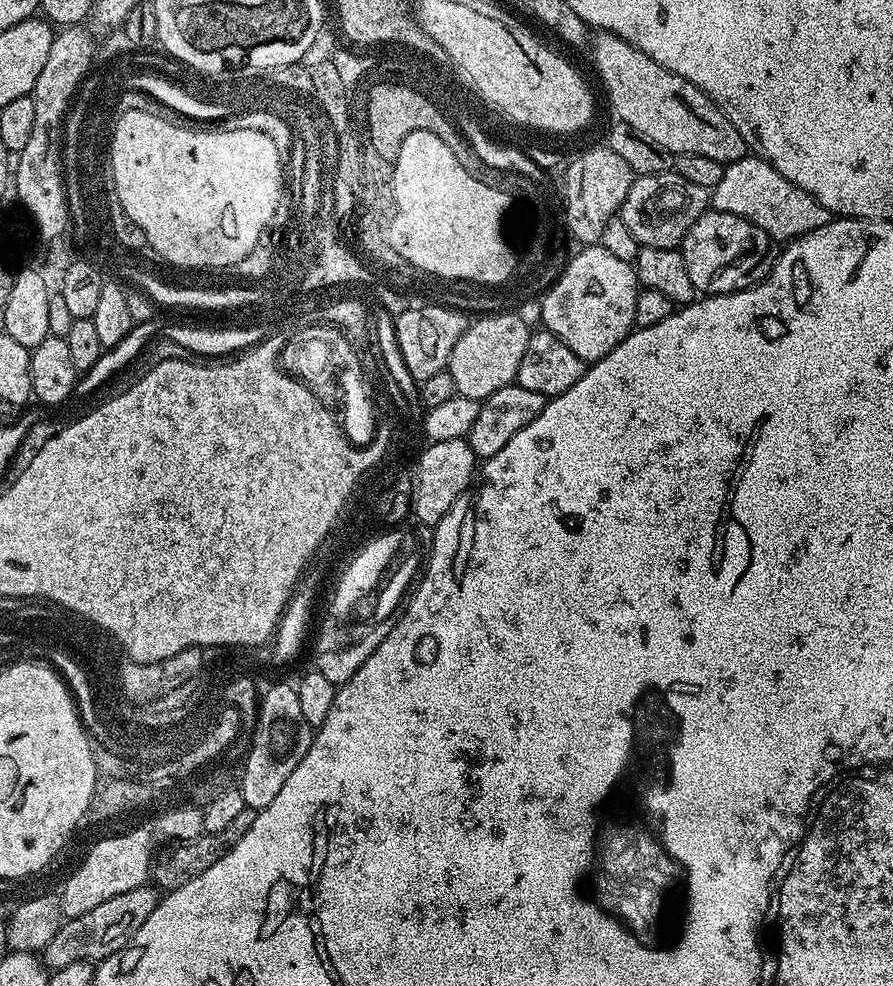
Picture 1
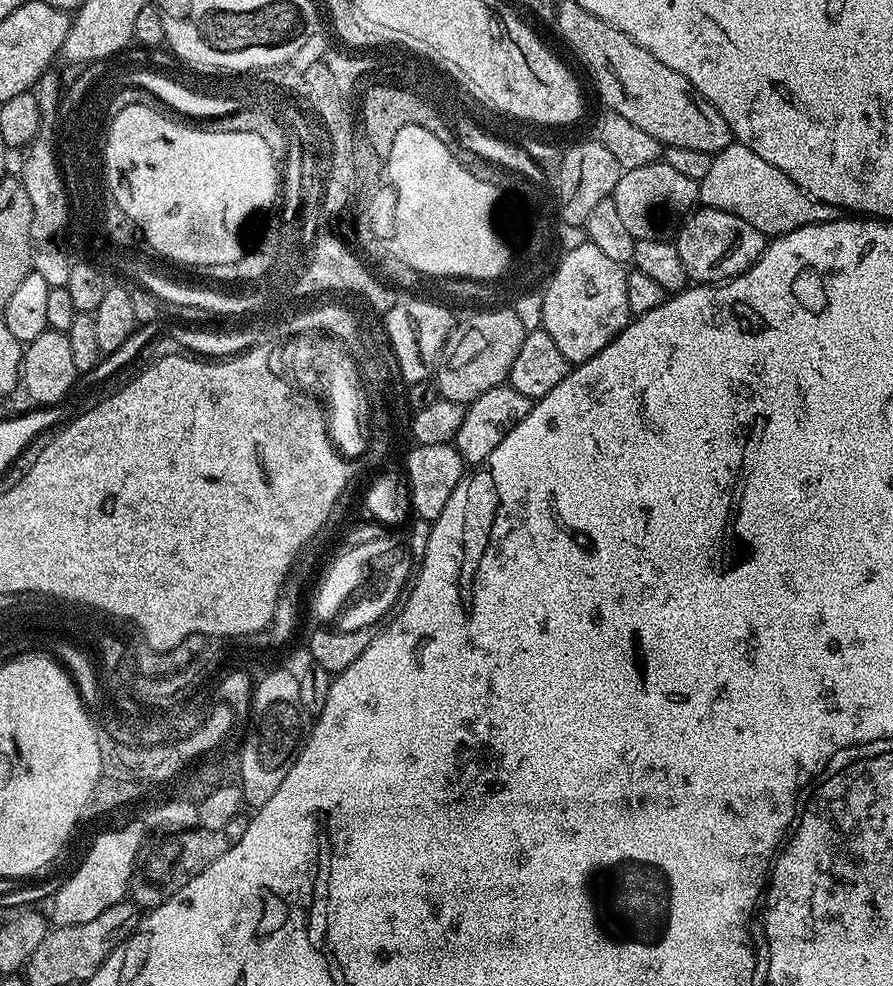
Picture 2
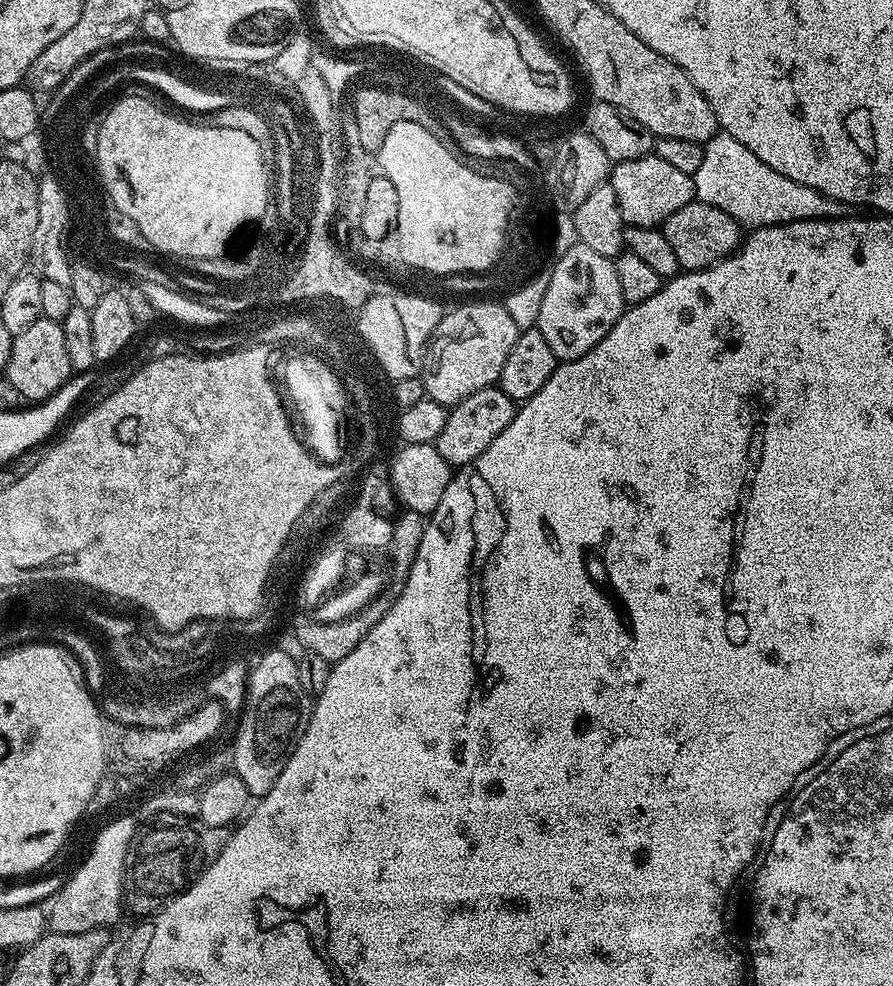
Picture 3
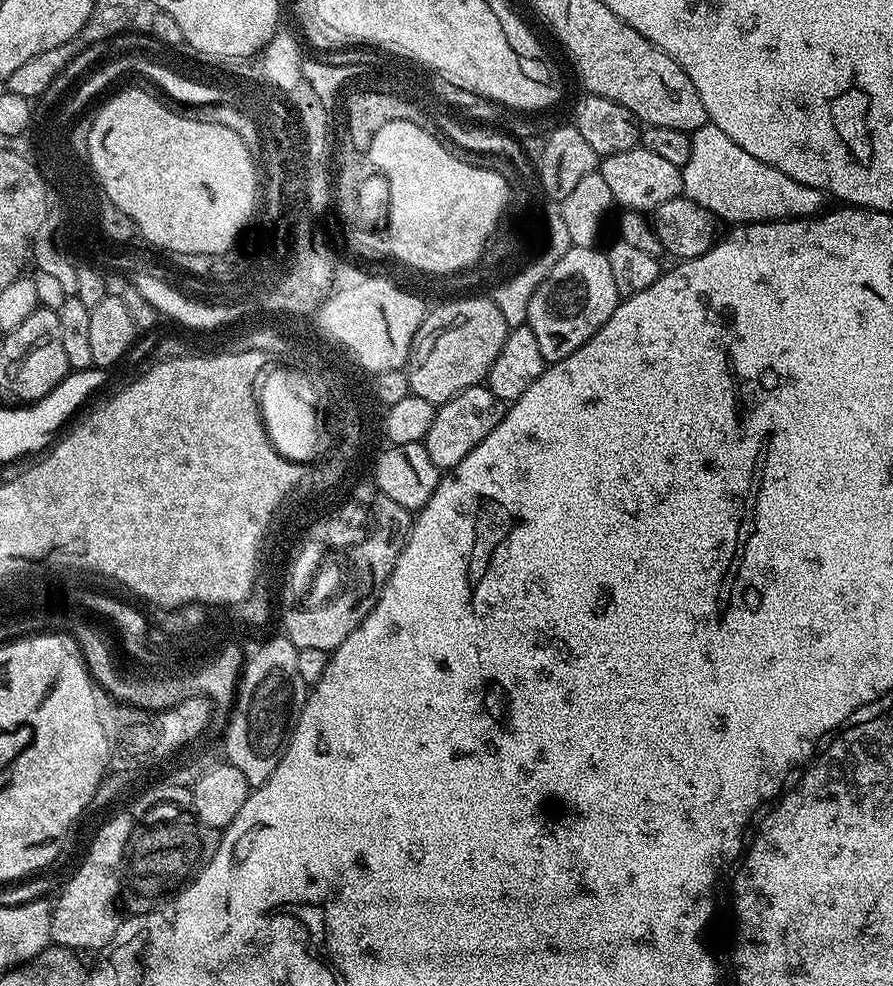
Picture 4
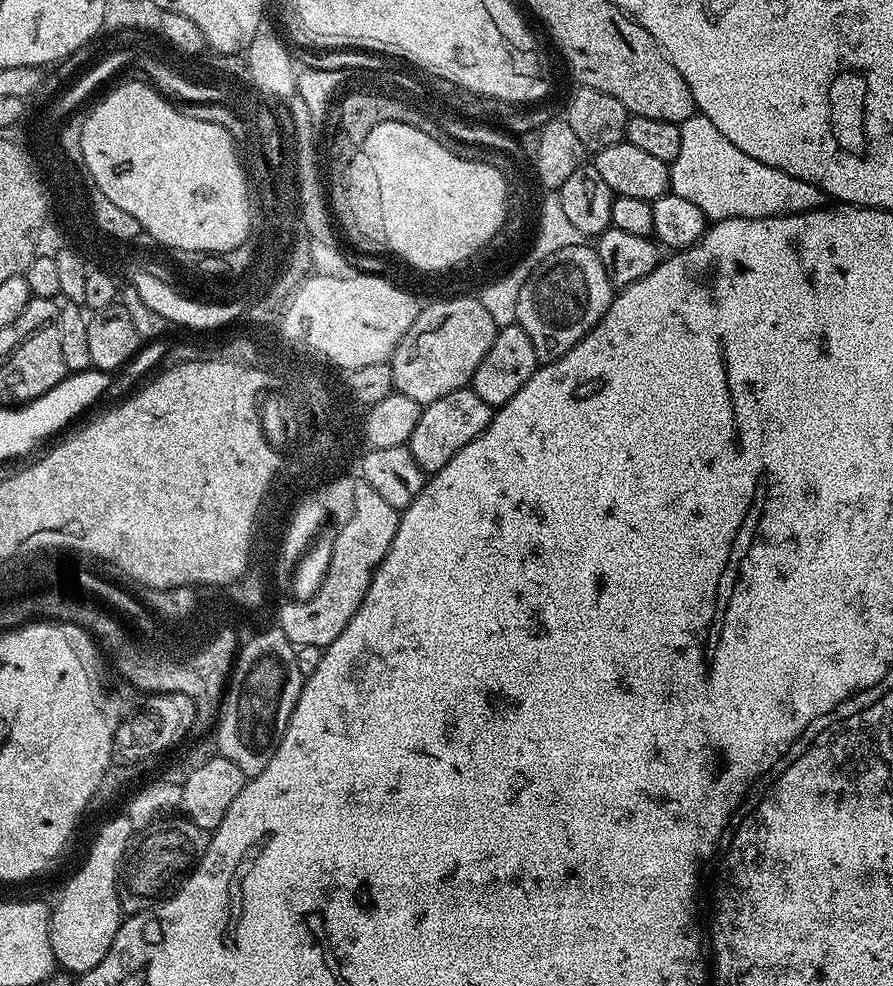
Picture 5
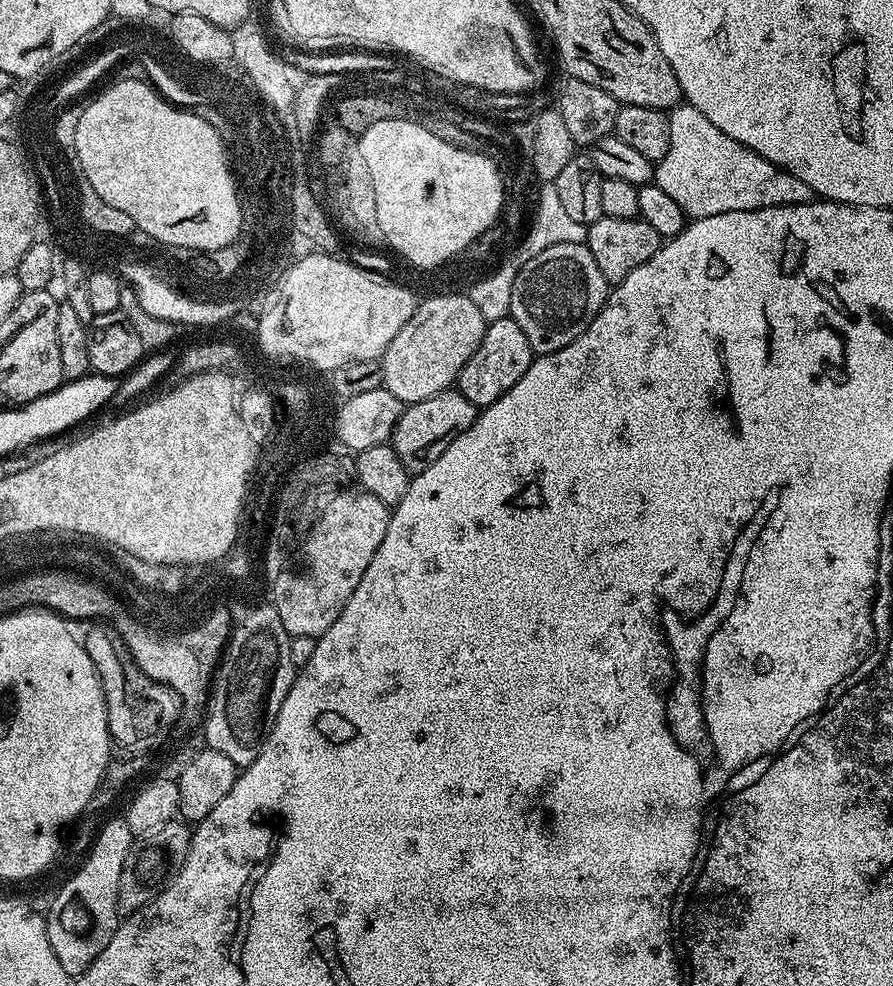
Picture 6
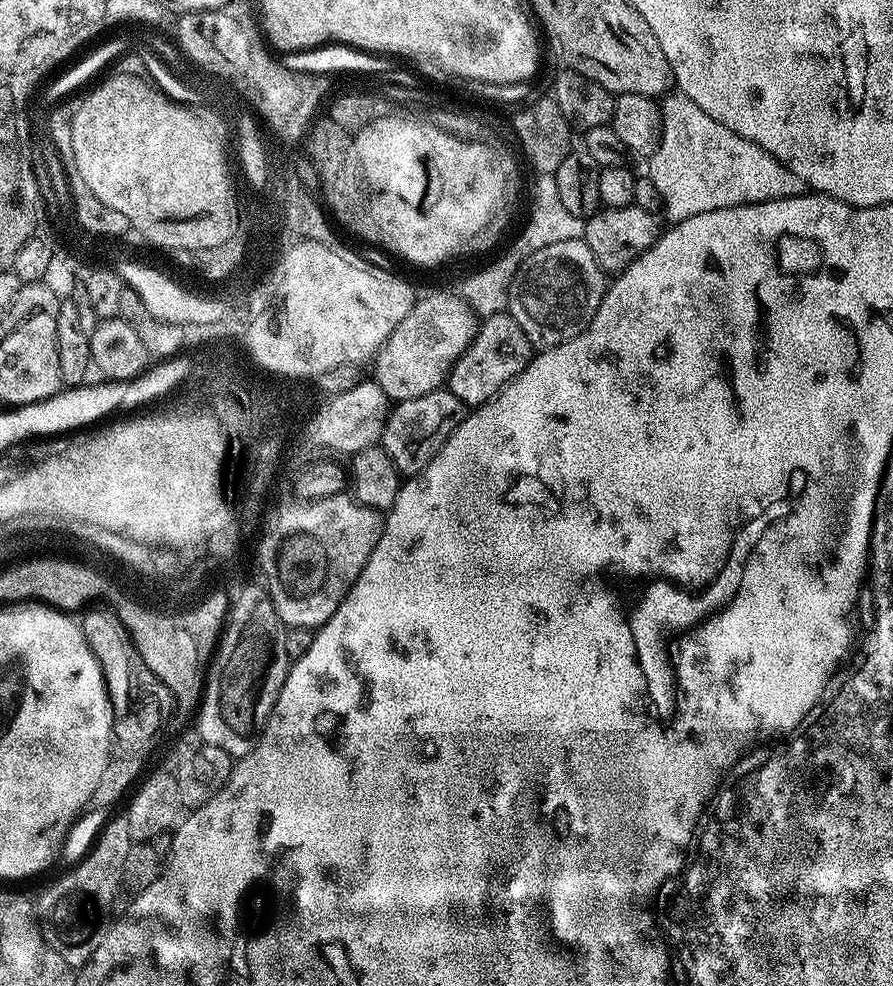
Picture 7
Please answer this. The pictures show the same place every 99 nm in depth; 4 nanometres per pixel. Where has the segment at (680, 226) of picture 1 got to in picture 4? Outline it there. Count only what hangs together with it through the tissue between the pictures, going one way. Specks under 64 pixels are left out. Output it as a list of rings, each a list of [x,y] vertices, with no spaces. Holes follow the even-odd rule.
[[[642,146],[622,150],[622,154],[610,154],[599,161],[598,170],[610,189],[613,201],[621,209],[630,212],[655,212],[662,202],[681,195],[684,191],[684,174],[681,168],[665,162],[659,154],[653,154]]]

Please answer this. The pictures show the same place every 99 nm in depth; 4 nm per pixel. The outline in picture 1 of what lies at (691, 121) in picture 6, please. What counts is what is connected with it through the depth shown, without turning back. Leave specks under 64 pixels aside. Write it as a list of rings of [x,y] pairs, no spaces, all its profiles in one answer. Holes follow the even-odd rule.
[[[745,154],[741,160],[724,165],[724,173],[718,186],[710,190],[710,204],[715,211],[729,212],[754,226],[766,230],[766,234],[777,242],[791,242],[800,236],[826,226],[834,218],[806,190],[794,186],[774,166],[770,166],[762,157]],[[784,240],[784,241],[783,241]]]

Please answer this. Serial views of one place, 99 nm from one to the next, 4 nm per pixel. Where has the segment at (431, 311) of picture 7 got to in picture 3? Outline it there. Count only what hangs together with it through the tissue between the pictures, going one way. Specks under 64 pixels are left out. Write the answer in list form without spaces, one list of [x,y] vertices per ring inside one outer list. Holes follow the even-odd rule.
[[[480,300],[477,304],[449,307],[436,327],[436,333],[428,341],[422,369],[425,397],[451,406],[462,402],[462,398],[470,398],[470,394],[478,390],[493,387],[499,381],[502,366],[506,366],[506,357],[521,331],[503,303]]]

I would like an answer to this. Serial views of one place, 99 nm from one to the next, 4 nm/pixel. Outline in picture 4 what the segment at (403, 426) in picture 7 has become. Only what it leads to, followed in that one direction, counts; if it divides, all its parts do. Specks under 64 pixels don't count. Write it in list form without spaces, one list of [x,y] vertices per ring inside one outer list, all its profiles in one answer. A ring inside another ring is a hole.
[[[483,383],[470,386],[462,390],[454,398],[450,398],[445,404],[439,405],[434,414],[434,422],[430,422],[430,430],[426,430],[422,441],[426,454],[430,454],[430,462],[441,470],[450,470],[502,422],[506,411],[505,401],[498,398]]]

